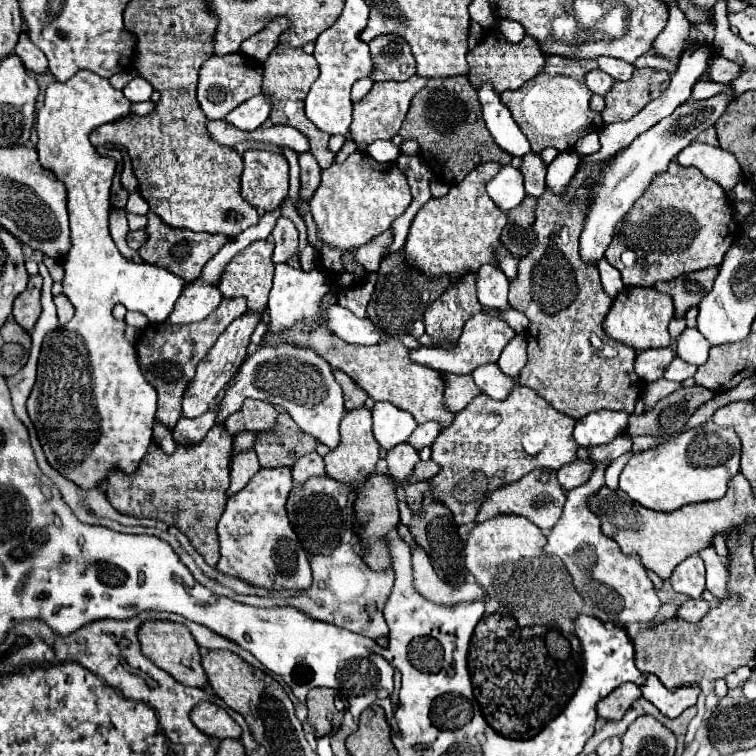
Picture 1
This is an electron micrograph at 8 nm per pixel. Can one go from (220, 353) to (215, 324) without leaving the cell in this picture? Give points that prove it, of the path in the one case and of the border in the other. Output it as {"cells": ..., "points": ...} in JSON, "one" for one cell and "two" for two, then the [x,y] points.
{"cells":"two","points":[[184,394],[188,383],[192,381],[196,374],[197,366],[216,344],[218,337],[234,319],[245,315],[249,310]]}

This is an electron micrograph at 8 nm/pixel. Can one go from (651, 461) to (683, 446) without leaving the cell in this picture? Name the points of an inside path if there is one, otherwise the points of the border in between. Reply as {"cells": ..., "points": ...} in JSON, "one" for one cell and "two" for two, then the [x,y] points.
{"cells":"one","points":[[667,457]]}

